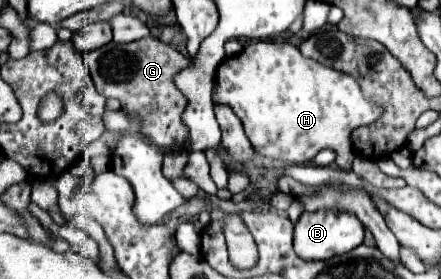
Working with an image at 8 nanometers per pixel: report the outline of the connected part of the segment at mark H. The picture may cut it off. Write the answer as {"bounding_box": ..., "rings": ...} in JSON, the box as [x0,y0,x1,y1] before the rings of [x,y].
{"bounding_box":[212,40,382,172],"rings":[[[266,40],[252,42],[240,54],[226,56],[222,60],[216,70],[216,90],[212,100],[216,106],[230,106],[230,110],[240,118],[244,132],[258,154],[282,160],[286,164],[308,164],[322,148],[330,148],[336,152],[335,163],[346,172],[352,170],[354,160],[350,132],[358,126],[372,124],[382,114],[382,108],[370,104],[370,100],[362,96],[362,90],[358,88],[358,82],[354,82],[352,76],[316,64],[316,60],[302,56],[298,48],[290,42]]]}

